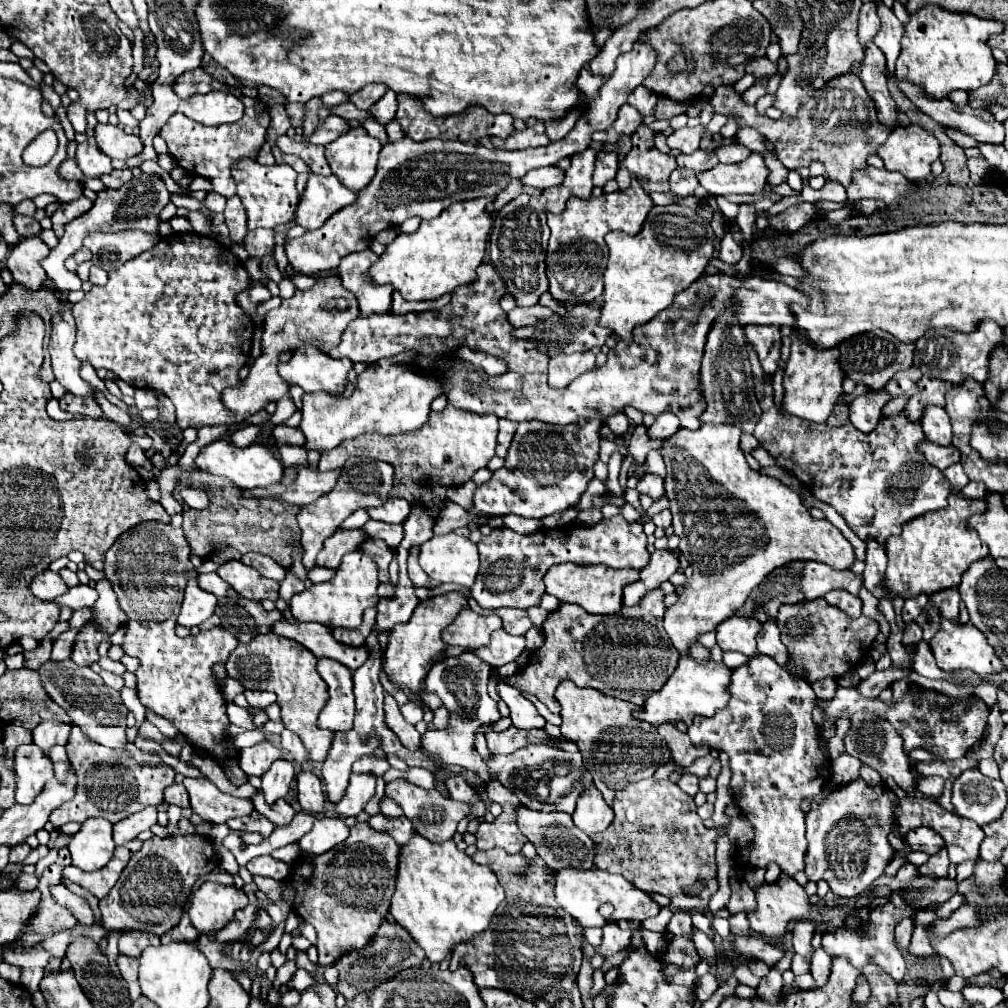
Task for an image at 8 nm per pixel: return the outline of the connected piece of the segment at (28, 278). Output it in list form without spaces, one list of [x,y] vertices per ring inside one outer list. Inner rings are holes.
[[[39,236],[23,238],[19,244],[15,244],[7,258],[7,268],[11,270],[13,280],[29,290],[39,290],[47,280],[47,274],[41,268],[41,260],[47,254],[49,248]]]

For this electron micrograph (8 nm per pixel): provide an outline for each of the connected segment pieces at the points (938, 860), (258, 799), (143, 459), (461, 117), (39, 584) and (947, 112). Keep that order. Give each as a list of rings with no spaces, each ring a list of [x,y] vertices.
[[[943,848],[935,856],[929,856],[929,860],[919,868],[919,872],[925,878],[947,878],[947,868],[949,868],[949,856],[947,848]]]
[[[257,790],[249,800],[253,802],[255,810],[261,812],[261,814],[265,814],[275,826],[289,824],[291,818],[293,818],[293,814],[295,814],[295,810],[283,798],[279,798],[279,802],[275,802],[275,806],[267,806],[267,802],[263,802],[263,790]]]
[[[137,444],[129,446],[129,450],[127,450],[127,462],[131,466],[135,466],[135,468],[143,466],[149,472],[151,480],[157,480],[157,477],[152,473],[151,463],[147,456],[145,456],[145,450],[141,446],[137,446]]]
[[[399,94],[397,102],[399,102],[397,120],[401,122],[407,136],[417,142],[423,142],[429,138],[467,142],[467,140],[479,140],[481,136],[499,136],[505,140],[513,132],[511,116],[493,116],[487,110],[483,110],[483,106],[471,106],[471,110],[465,110],[463,114],[447,116],[447,118],[433,118],[433,114],[427,114],[427,110],[423,110],[423,104],[419,102],[419,98],[407,98],[407,94]]]
[[[45,570],[43,574],[37,574],[27,588],[39,600],[53,600],[53,598],[57,598],[57,596],[67,592],[67,584],[51,570]]]
[[[895,78],[899,88],[909,96],[909,100],[935,118],[939,124],[959,130],[963,134],[973,136],[979,142],[1003,142],[1003,124],[995,120],[995,116],[987,108],[971,108],[971,106],[957,106],[951,100],[931,100],[921,94],[921,88],[913,86],[911,82],[901,82]]]

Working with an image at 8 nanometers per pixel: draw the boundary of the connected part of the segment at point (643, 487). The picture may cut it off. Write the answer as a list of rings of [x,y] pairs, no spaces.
[[[651,474],[651,476],[643,476],[639,482],[637,482],[637,492],[639,494],[647,494],[651,496],[651,500],[659,500],[665,496],[665,490],[663,490],[663,478]]]

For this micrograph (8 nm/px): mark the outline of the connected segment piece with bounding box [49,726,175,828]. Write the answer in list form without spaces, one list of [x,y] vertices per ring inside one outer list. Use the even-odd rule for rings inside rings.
[[[75,726],[69,736],[67,752],[69,752],[69,760],[75,770],[75,776],[77,776],[77,790],[75,790],[75,796],[71,802],[65,802],[63,806],[59,806],[51,812],[49,822],[55,828],[59,828],[67,822],[83,824],[87,818],[93,818],[93,816],[101,816],[115,824],[147,806],[161,804],[163,790],[167,786],[171,786],[173,778],[175,778],[175,770],[171,766],[167,766],[167,764],[139,766],[127,754],[91,742]]]

